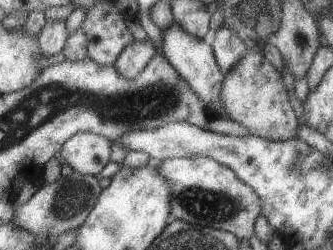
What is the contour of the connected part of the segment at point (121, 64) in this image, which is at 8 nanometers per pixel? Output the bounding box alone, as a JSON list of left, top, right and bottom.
[115,37,157,79]

